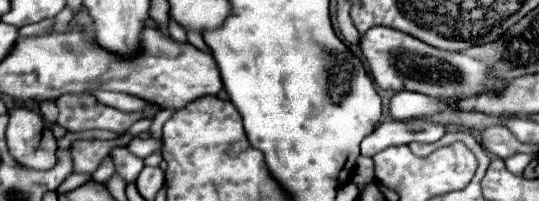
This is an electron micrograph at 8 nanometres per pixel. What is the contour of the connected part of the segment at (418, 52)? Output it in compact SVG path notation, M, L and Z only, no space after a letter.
M374 26L360 38L362 54L370 64L372 78L384 90L402 88L410 92L420 92L432 98L454 98L454 96L470 96L476 92L498 90L500 80L494 80L488 74L486 64L468 58L458 52L438 50L410 34L396 32L394 28Z

